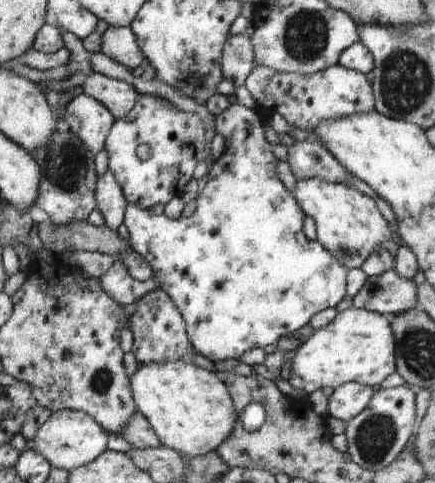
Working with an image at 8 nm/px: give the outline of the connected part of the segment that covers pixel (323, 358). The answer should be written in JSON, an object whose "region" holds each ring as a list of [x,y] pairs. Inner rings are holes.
{"region":[[[348,308],[340,312],[330,324],[314,330],[309,338],[289,355],[288,363],[292,372],[300,377],[304,383],[312,382],[318,388],[330,386],[336,389],[348,382],[363,383],[365,386],[380,386],[388,376],[396,373],[398,362],[395,350],[395,332],[391,327],[390,319],[379,313],[365,309]]]}

